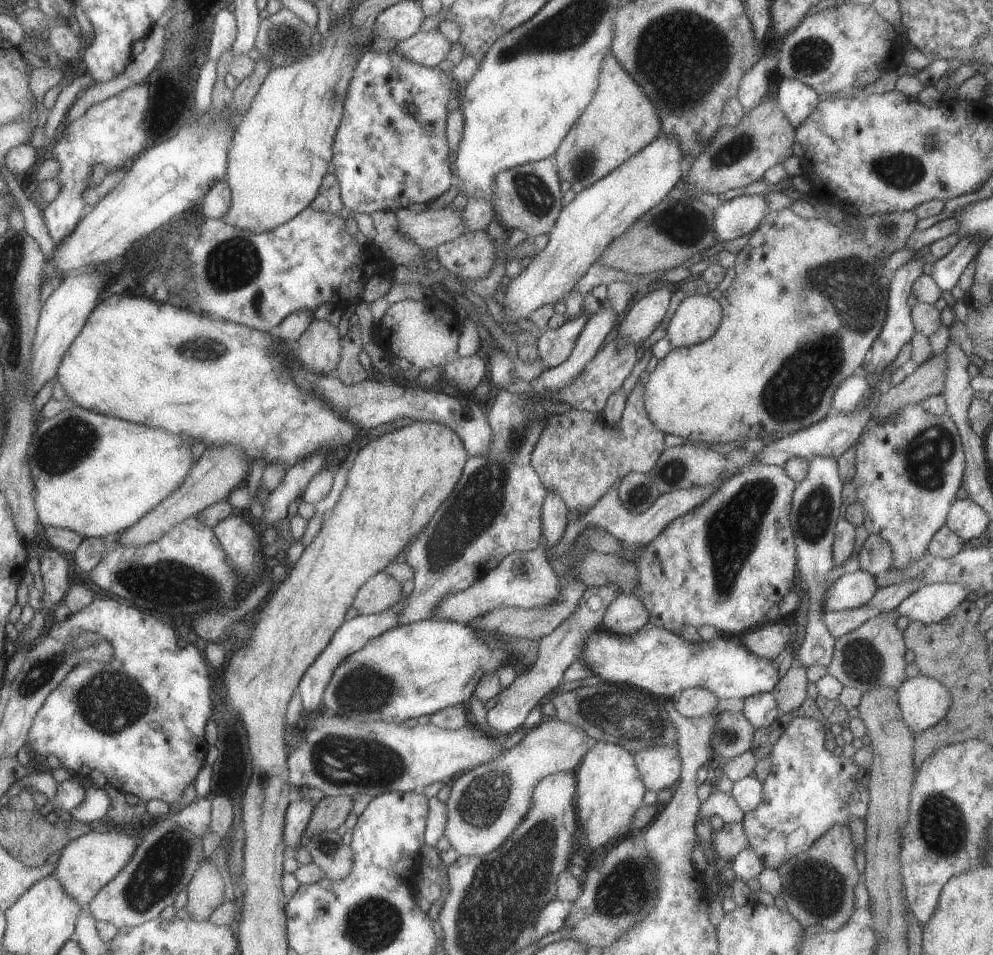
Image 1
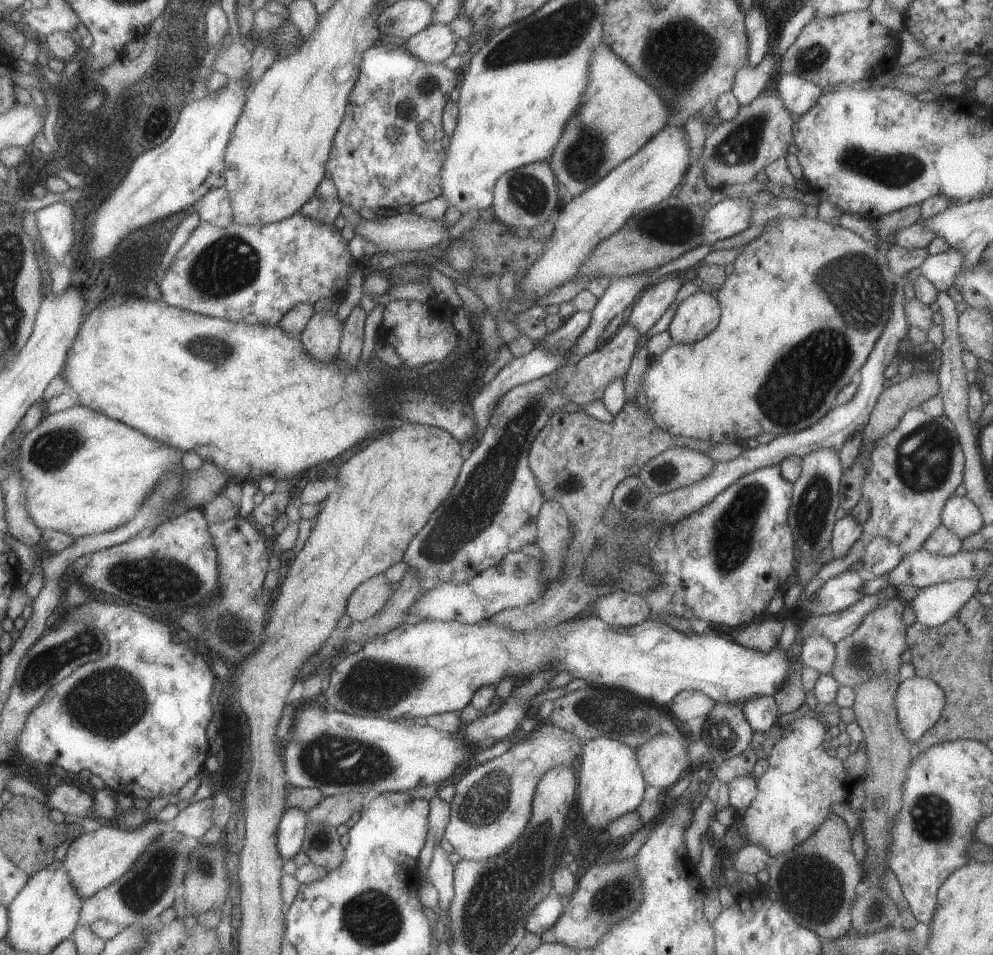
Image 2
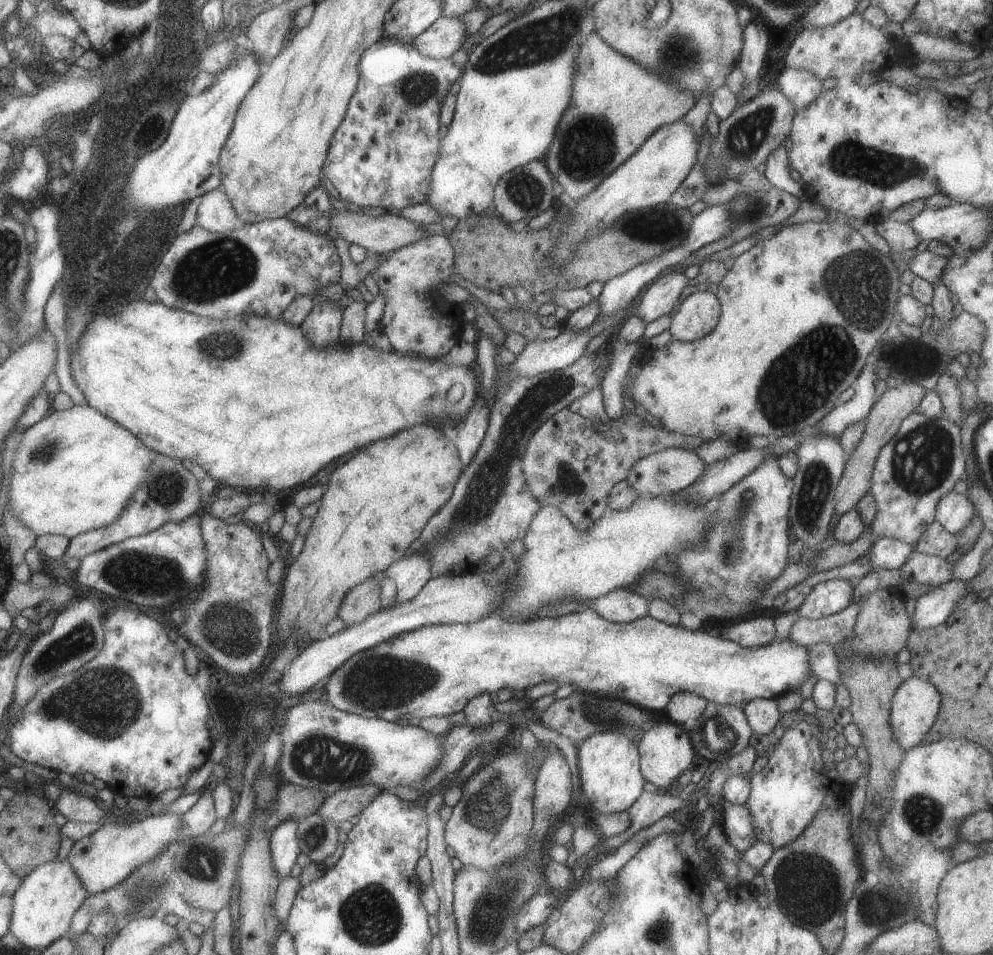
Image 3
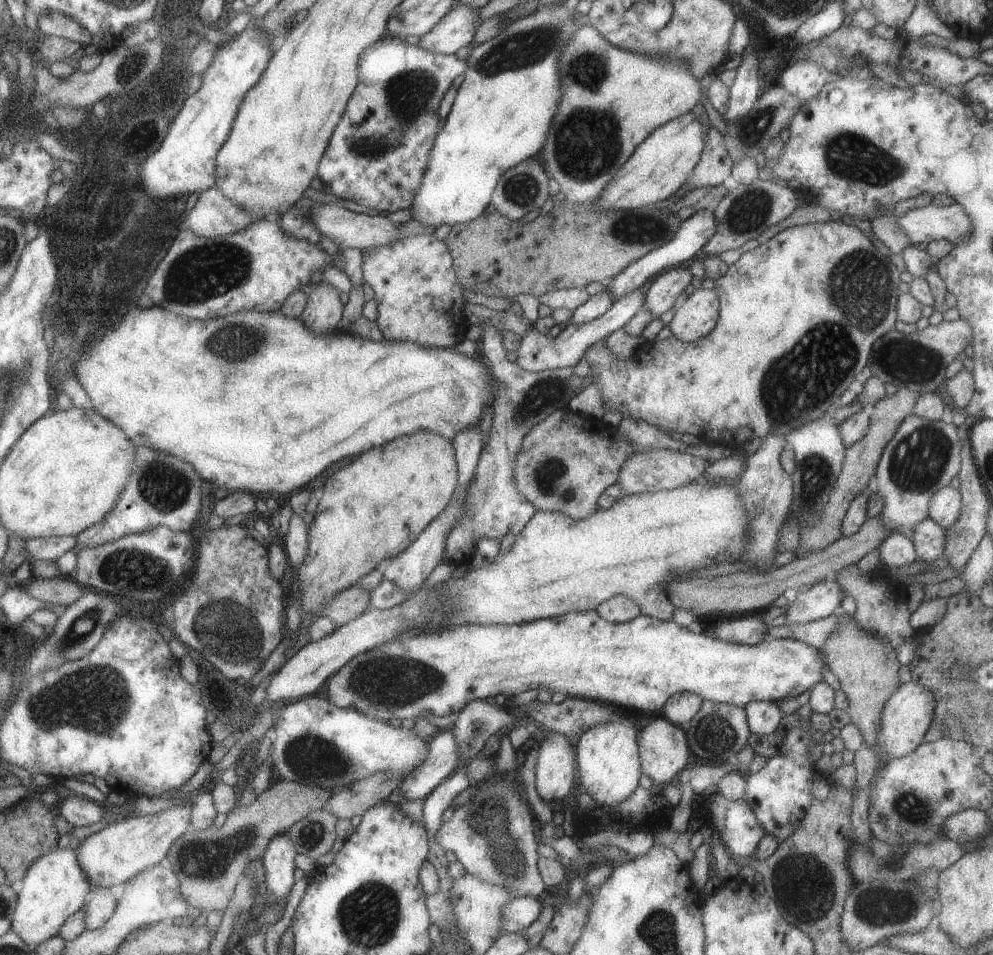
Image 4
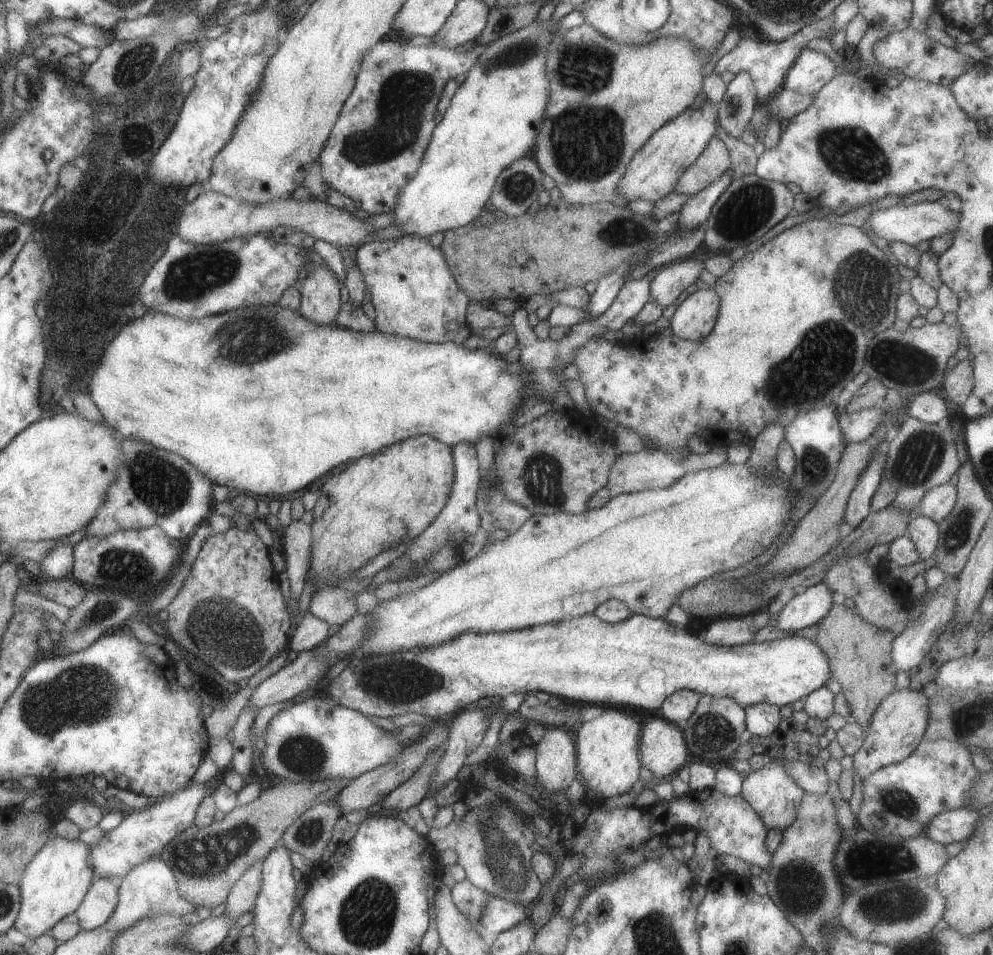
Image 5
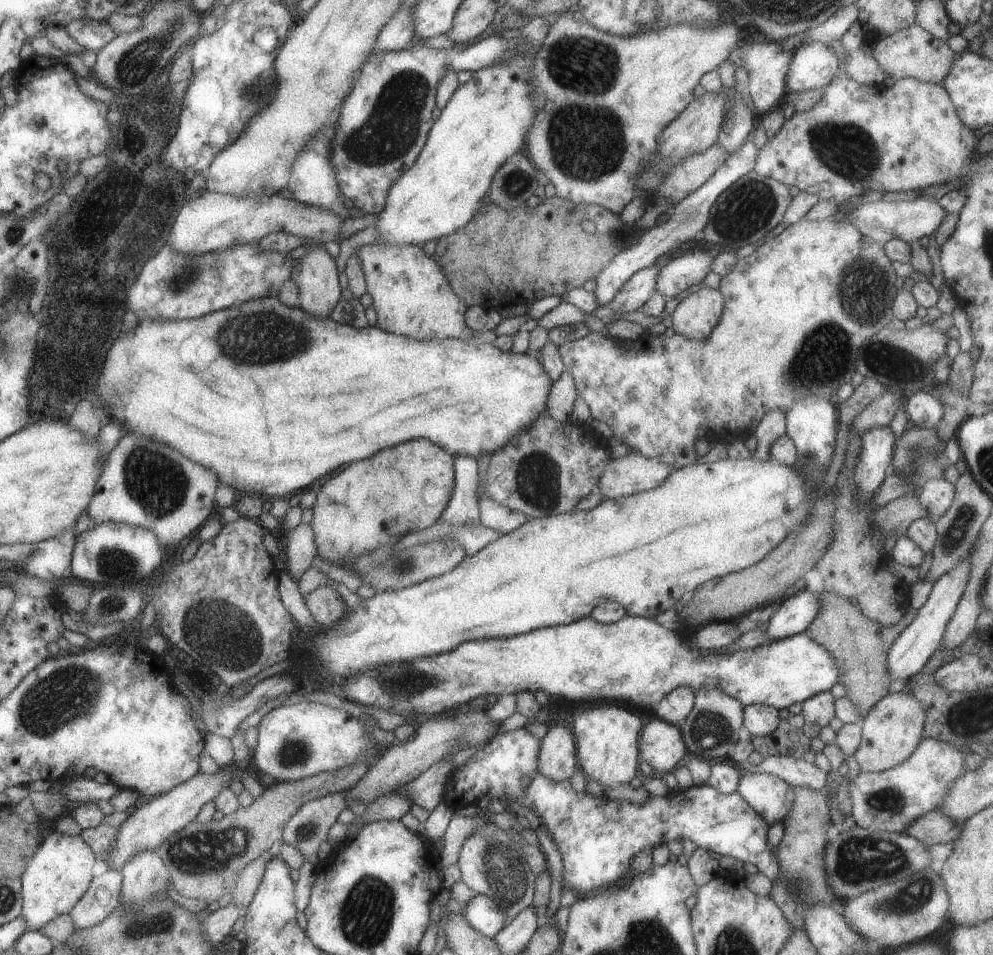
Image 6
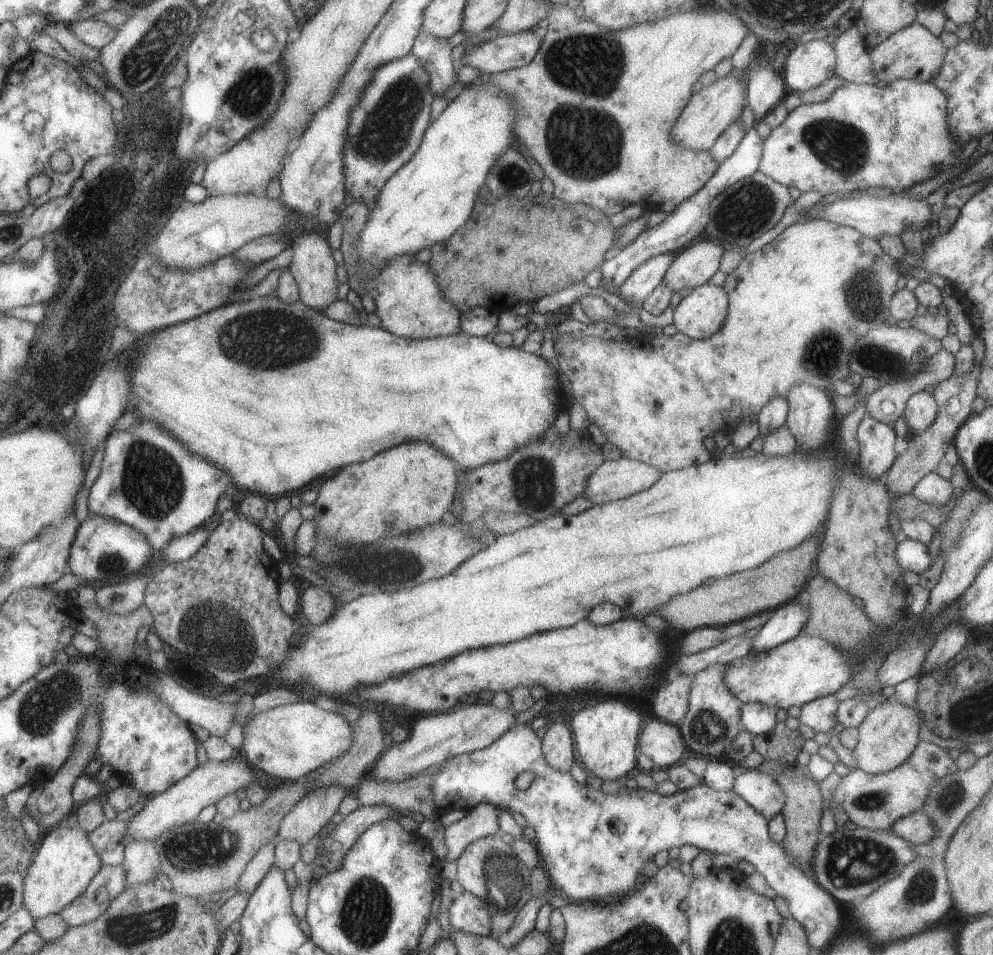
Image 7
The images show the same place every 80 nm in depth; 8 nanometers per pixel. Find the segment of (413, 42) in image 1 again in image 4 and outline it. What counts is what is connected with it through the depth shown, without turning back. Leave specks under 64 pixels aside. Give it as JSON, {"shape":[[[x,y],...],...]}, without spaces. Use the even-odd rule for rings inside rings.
{"shape":[[[456,5],[447,11],[425,34],[419,37],[417,46],[430,53],[442,55],[453,55],[461,46],[470,47],[472,45],[473,34],[480,24],[476,18],[477,9],[472,9],[467,5]]]}

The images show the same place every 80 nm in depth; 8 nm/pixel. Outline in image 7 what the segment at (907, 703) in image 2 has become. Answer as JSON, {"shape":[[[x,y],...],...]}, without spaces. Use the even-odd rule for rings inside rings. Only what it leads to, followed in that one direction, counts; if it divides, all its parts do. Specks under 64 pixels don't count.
{"shape":[[[893,696],[869,708],[858,726],[858,741],[851,751],[857,769],[878,775],[897,768],[911,756],[920,741],[918,730],[921,718],[913,707],[905,706]]]}

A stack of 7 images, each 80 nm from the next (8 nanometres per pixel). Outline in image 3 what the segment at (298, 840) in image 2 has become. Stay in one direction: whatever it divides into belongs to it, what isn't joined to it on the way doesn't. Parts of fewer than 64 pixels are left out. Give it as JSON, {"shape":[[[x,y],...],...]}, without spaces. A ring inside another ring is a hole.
{"shape":[[[283,820],[281,824],[273,827],[269,838],[269,849],[271,850],[272,865],[275,866],[278,882],[281,882],[281,878],[289,876],[290,870],[293,864],[295,864],[297,856],[300,854],[299,846],[297,846],[297,836],[295,836],[297,824],[298,822],[295,822],[295,820]]]}

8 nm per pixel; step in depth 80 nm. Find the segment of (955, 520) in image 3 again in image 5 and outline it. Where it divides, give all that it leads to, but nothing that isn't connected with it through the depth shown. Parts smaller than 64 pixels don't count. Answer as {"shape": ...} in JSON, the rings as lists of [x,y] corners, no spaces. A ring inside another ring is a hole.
{"shape":[[[945,483],[926,493],[916,509],[916,514],[926,516],[939,524],[954,509],[955,501],[956,487]]]}

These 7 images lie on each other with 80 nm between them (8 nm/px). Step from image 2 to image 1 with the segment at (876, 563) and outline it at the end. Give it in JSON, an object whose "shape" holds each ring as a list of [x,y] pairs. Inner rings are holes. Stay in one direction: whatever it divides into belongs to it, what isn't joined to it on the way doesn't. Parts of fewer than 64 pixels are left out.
{"shape":[[[868,533],[863,544],[858,548],[858,566],[873,576],[889,570],[892,552],[889,543],[877,533]]]}

